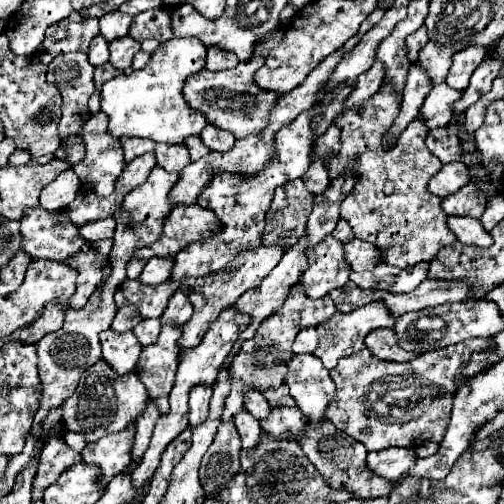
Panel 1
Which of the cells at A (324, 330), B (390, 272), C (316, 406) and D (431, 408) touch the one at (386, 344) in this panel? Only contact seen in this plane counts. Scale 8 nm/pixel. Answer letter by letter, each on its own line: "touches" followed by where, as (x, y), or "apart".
A: touches (373, 330)
B: apart
C: apart
D: touches (389, 360)

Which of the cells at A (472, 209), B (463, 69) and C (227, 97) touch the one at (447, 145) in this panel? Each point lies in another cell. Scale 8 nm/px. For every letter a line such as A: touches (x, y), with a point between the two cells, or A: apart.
A: apart
B: apart
C: apart

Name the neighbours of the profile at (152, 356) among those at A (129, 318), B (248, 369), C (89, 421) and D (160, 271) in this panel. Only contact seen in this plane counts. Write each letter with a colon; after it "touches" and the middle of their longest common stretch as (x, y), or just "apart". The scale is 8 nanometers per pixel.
A: apart
B: apart
C: touches (142, 384)
D: apart

